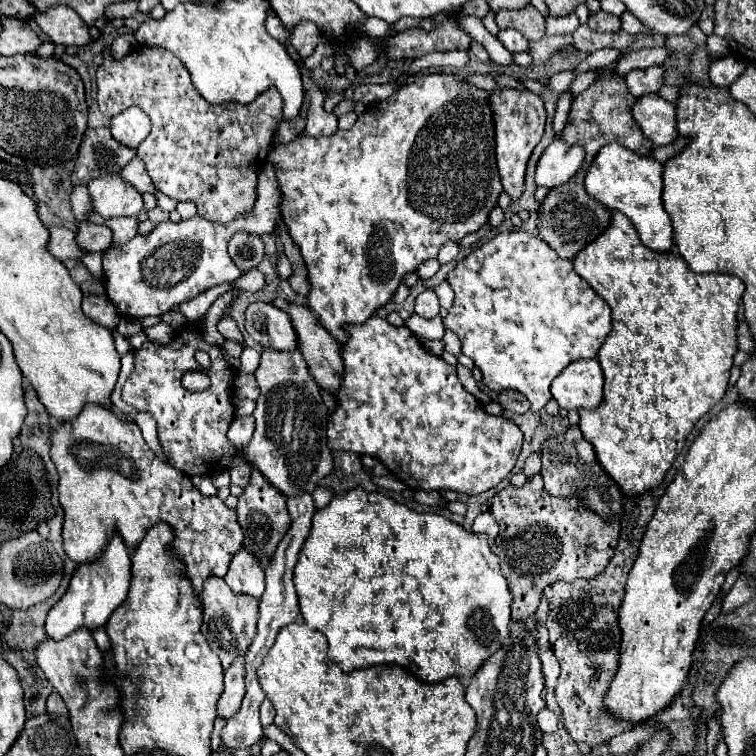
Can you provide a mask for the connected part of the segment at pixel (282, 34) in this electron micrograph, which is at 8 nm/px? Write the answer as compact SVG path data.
M268 14L268 18L266 18L266 28L268 28L268 32L270 32L274 38L278 38L282 44L288 42L288 34L286 34L286 30L284 30L284 26L282 26L282 22L280 22L280 18L278 18L276 14Z

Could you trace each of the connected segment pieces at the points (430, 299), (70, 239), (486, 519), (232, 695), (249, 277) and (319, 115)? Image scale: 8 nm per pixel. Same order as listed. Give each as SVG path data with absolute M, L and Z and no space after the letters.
M424 290L422 294L418 294L416 298L416 308L414 312L426 320L438 316L440 312L440 304L438 304L438 296L434 294L434 290Z
M50 226L50 240L48 240L48 252L52 256L56 256L58 260L66 260L66 258L82 258L84 250L74 246L74 232L62 226Z
M480 514L480 516L474 520L474 524L472 524L472 532L474 532L474 534L486 534L488 540L490 540L490 544L496 540L498 530L500 530L500 528L498 528L498 524L496 524L496 520L494 520L492 514Z
M236 658L236 662L224 672L224 692L218 700L218 716L226 720L234 716L244 698L244 692L244 658Z
M248 270L242 274L242 278L236 280L238 290L248 290L248 292L258 292L264 286L264 274L260 270Z
M300 68L300 70L302 70L302 78L304 78L306 96L312 100L310 110L308 110L308 118L306 118L308 120L306 122L306 134L308 136L332 136L338 130L338 116L326 112L322 108L324 94L316 88L308 70L306 68Z

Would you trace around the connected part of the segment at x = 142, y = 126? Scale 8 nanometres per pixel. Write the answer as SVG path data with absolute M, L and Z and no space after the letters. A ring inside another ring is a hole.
M128 108L122 114L114 116L110 122L112 122L110 126L112 136L120 144L134 148L134 150L150 134L150 128L152 128L150 118L144 114L144 110L138 110L138 108Z

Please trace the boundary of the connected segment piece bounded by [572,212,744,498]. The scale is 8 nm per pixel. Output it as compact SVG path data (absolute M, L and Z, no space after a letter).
M614 212L614 226L572 262L576 274L612 308L612 332L598 354L606 378L604 400L598 408L580 408L578 426L594 446L602 470L620 486L626 498L636 498L662 482L694 424L724 398L732 360L738 352L736 314L744 282L728 274L696 274L688 270L688 264L678 254L652 252L640 242L634 224L618 212Z

